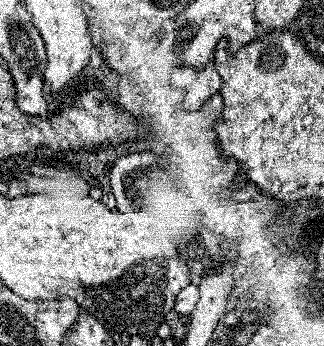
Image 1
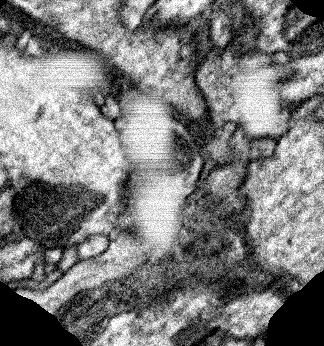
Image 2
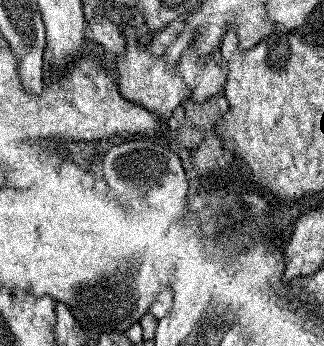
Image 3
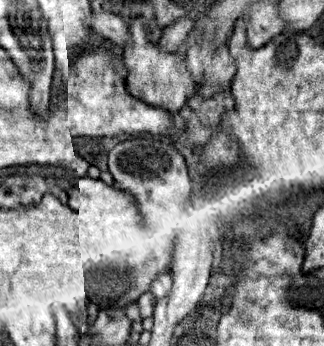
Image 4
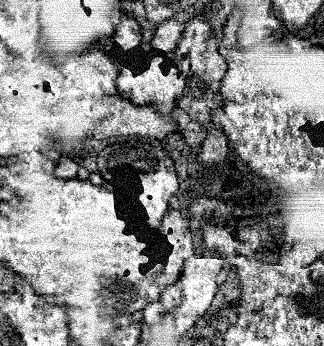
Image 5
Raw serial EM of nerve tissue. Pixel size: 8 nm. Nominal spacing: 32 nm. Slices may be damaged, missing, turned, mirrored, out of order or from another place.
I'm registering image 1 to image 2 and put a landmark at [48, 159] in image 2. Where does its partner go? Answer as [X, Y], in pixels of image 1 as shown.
[98, 263]

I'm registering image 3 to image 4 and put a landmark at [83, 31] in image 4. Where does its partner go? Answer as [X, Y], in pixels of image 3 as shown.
[75, 36]

